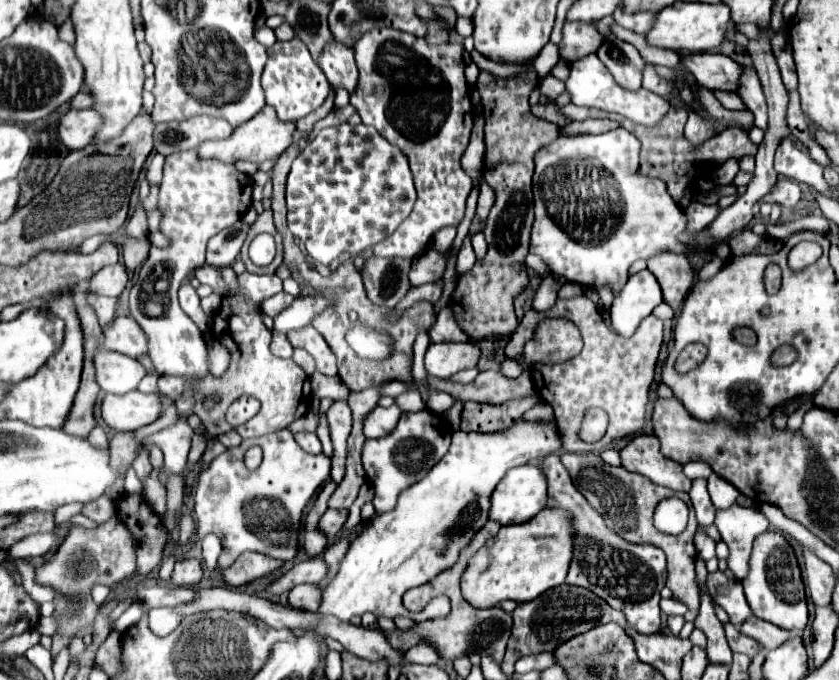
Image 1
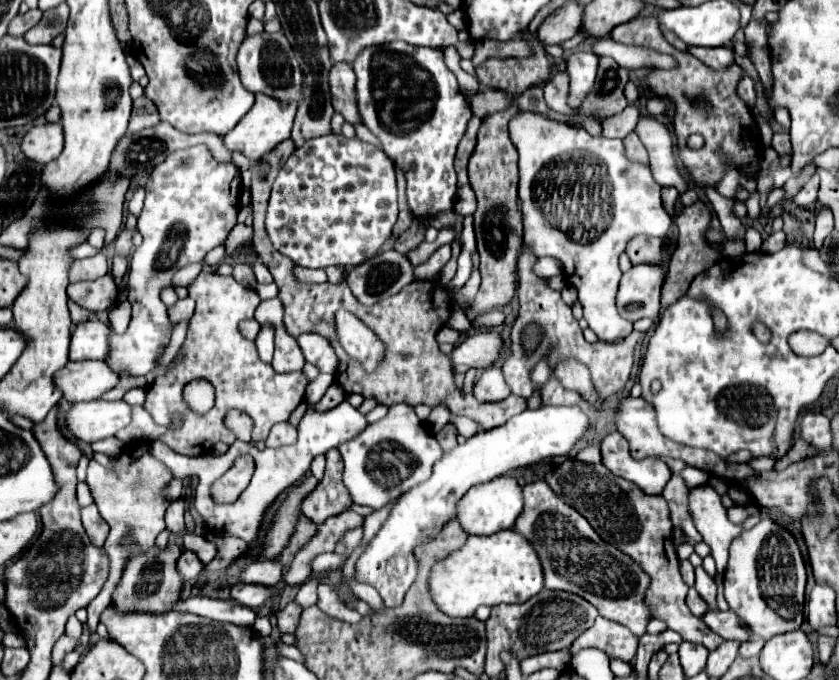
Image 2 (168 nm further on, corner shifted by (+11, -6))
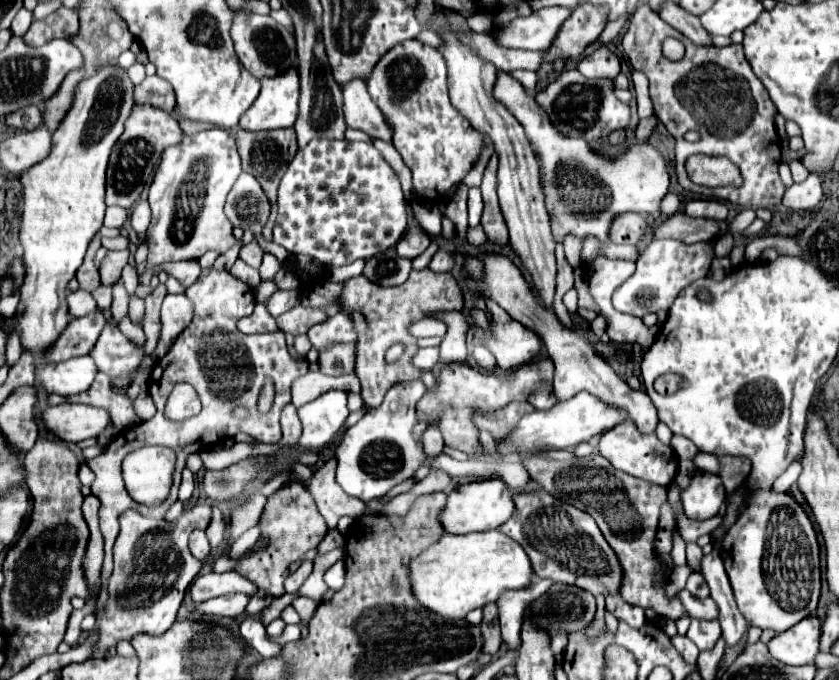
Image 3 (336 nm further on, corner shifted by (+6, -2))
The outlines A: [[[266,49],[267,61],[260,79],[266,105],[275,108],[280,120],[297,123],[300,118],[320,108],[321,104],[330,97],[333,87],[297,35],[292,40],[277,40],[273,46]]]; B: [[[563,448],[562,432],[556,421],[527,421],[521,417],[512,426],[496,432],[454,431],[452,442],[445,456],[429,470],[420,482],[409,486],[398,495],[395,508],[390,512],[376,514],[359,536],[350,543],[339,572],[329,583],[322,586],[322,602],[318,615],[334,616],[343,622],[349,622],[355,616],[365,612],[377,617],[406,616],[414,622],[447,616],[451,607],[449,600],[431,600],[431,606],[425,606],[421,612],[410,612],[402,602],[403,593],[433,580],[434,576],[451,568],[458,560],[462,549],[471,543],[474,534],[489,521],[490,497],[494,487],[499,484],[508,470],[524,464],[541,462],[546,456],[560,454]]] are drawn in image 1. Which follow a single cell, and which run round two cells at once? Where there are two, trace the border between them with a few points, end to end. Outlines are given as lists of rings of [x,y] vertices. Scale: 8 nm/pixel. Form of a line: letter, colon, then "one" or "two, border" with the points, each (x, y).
A: one
B: one

